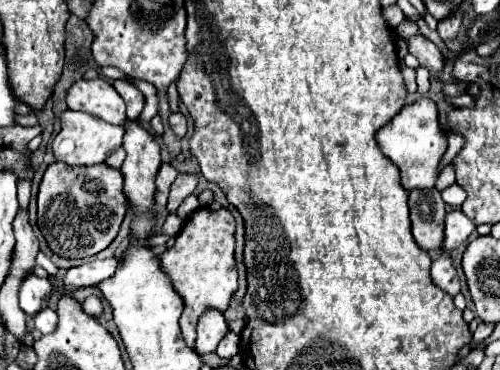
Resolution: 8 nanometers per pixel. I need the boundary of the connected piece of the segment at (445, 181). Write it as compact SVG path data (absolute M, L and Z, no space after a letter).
M447 164L447 166L441 170L441 176L439 176L435 188L437 188L437 190L443 190L443 188L451 186L453 182L455 182L455 170L453 170L453 164Z

